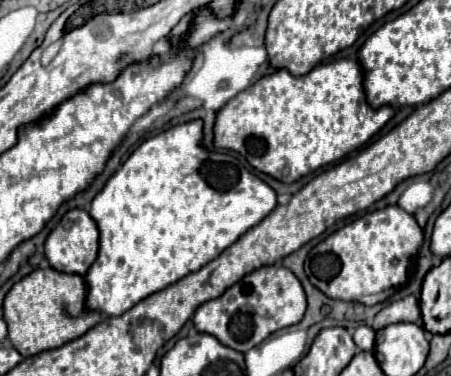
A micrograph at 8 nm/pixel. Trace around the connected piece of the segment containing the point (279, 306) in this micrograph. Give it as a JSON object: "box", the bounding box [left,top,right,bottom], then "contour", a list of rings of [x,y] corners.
{"box":[193,265,305,353],"contour":[[[265,265],[231,285],[221,297],[205,301],[193,315],[193,325],[201,333],[219,339],[221,345],[239,353],[267,339],[271,333],[299,323],[305,315],[305,291],[293,271],[283,265]]]}

